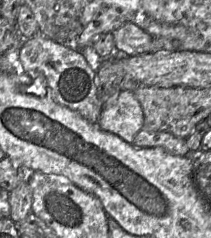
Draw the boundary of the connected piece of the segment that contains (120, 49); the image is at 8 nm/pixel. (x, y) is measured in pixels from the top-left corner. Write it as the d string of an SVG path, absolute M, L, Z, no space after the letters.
M126 23L113 33L116 53L138 56L151 52L154 38L134 23Z

